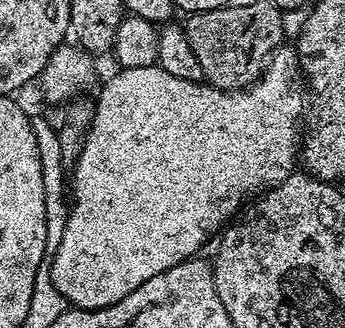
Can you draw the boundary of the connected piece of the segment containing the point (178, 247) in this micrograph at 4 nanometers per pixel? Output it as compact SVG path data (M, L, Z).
M289 44L279 45L278 50L270 54L266 69L249 89L218 89L202 81L188 82L185 79L178 79L175 75L170 75L157 64L131 69L119 68L118 74L99 91L98 95L96 94L94 118L87 131L87 137L84 139L83 150L80 151L79 157L72 166L74 197L72 193L67 226L64 227L64 235L60 235L60 247L56 247L49 258L52 283L56 283L56 291L60 291L60 295L64 295L64 299L73 308L103 309L112 303L120 303L120 299L132 295L132 291L136 291L140 283L148 283L152 275L160 275L168 271L168 267L176 267L182 261L195 256L201 250L198 248L210 236L213 238L243 208L247 199L261 195L267 189L284 183L284 179L288 179L291 173L295 172L296 162L300 157L298 124L301 121L303 124L304 113L302 117L302 93L298 90L298 81L300 85L298 51L293 44Z

